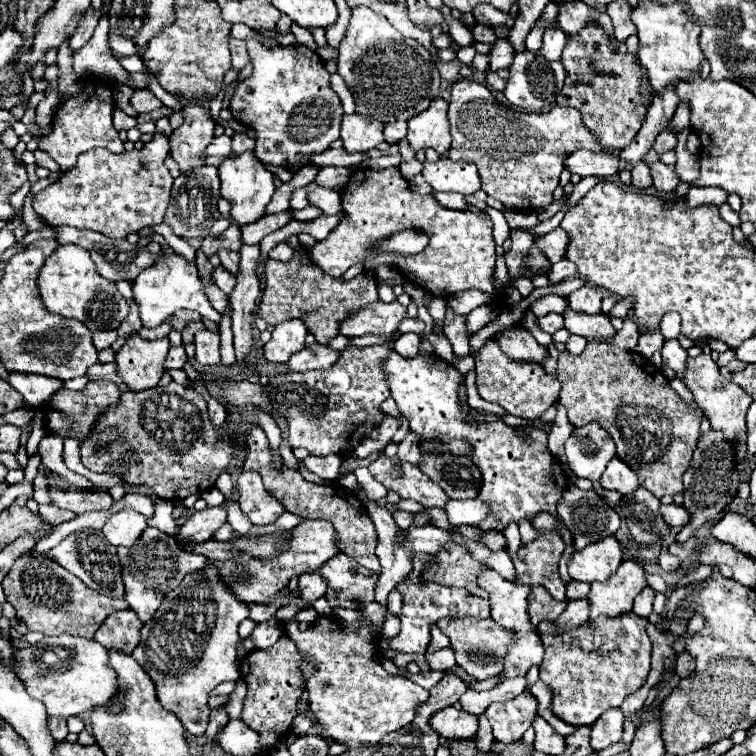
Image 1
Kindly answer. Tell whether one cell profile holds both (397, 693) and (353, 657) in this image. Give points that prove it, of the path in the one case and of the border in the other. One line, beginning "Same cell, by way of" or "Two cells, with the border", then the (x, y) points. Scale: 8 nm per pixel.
Same cell, by way of (380, 683)

